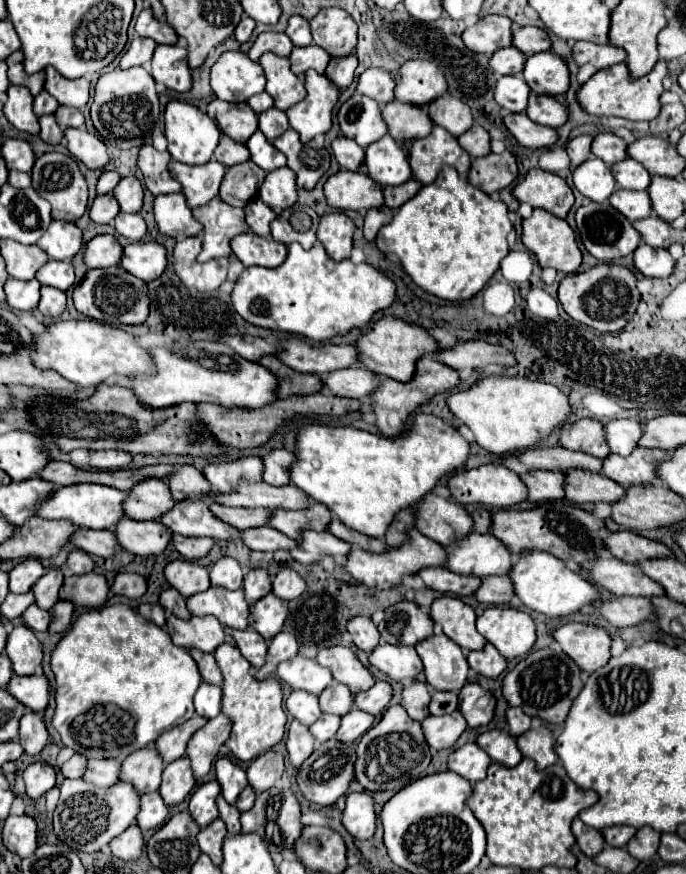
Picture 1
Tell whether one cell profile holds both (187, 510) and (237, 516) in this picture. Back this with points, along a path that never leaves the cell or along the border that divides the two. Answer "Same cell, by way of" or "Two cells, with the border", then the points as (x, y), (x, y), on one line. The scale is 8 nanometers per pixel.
Two cells, with the border (209, 501), (209, 509), (215, 514), (215, 517), (218, 517), (219, 519), (221, 519), (221, 521), (228, 523), (230, 526), (240, 529), (242, 532)

